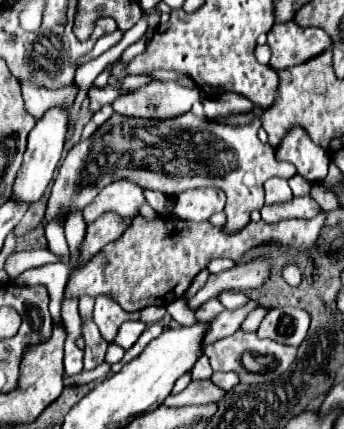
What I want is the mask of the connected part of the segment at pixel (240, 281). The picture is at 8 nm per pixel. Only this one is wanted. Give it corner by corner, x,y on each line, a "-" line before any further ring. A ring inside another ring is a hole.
258,259
246,265
238,263
230,271
212,275
196,295
184,297
184,301
190,311
196,311
198,307
202,307
202,303
218,297
222,291
246,291
246,289
260,287
268,277
268,267
270,263
266,259

